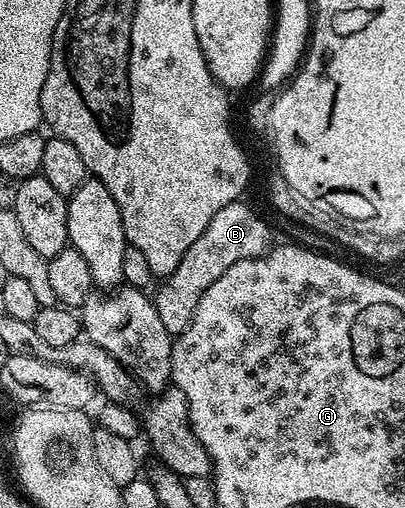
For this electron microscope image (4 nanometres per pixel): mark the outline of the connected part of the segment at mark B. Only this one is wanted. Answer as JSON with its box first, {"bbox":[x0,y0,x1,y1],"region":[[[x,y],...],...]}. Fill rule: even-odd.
{"bbox":[152,200,271,336],"region":[[[239,200],[228,204],[220,208],[216,216],[212,216],[200,240],[196,240],[196,244],[192,244],[192,248],[184,252],[177,268],[159,285],[162,287],[159,288],[158,295],[153,295],[152,301],[156,312],[171,336],[177,336],[186,331],[196,312],[196,304],[200,304],[200,296],[204,296],[207,288],[216,280],[220,280],[220,276],[224,276],[224,272],[228,272],[232,264],[240,260],[258,258],[270,249],[271,227],[266,224],[261,213],[253,214],[244,203],[245,201]]]}

